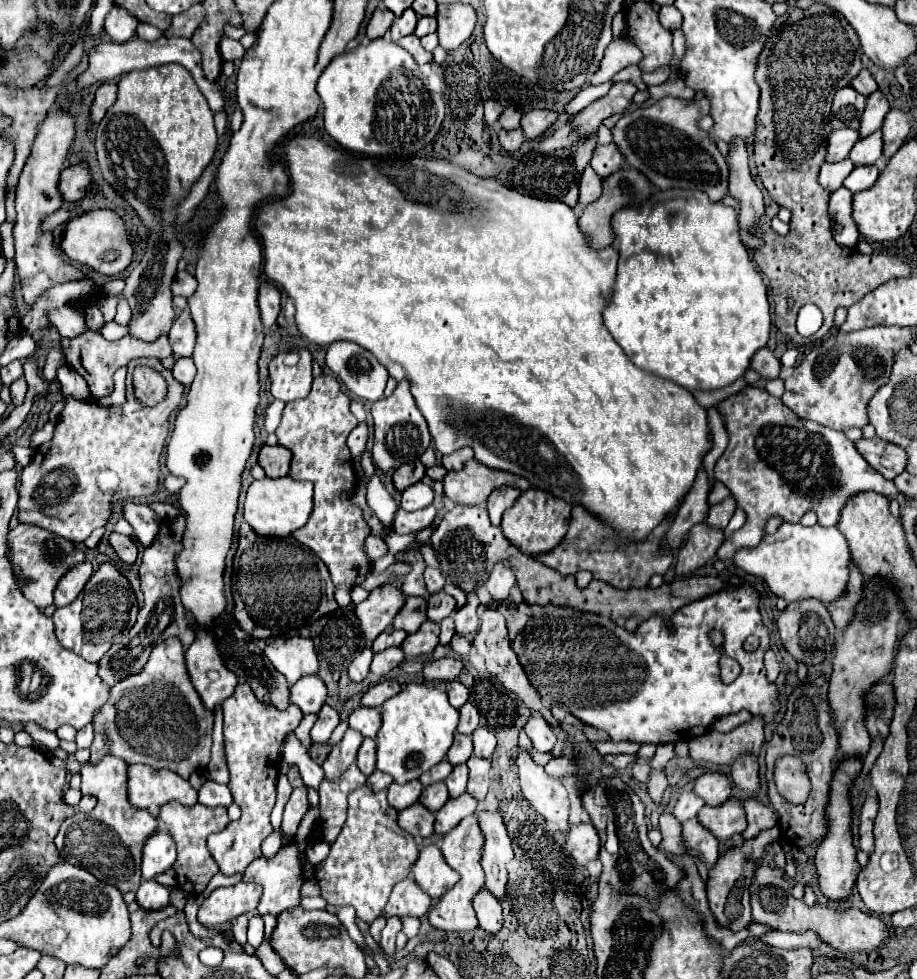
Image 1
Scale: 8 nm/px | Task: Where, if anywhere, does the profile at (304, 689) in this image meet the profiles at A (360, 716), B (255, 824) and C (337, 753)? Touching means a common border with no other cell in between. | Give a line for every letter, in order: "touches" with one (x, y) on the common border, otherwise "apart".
A: apart
B: touches (298, 707)
C: apart

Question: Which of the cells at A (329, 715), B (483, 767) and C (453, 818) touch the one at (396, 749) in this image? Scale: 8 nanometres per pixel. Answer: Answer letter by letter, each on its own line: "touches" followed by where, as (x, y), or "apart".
A: apart
B: apart
C: apart

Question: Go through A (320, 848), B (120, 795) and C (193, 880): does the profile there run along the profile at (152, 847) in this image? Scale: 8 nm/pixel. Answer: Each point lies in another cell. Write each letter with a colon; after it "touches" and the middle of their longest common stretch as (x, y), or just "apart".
A: apart
B: touches (142, 853)
C: touches (173, 841)

